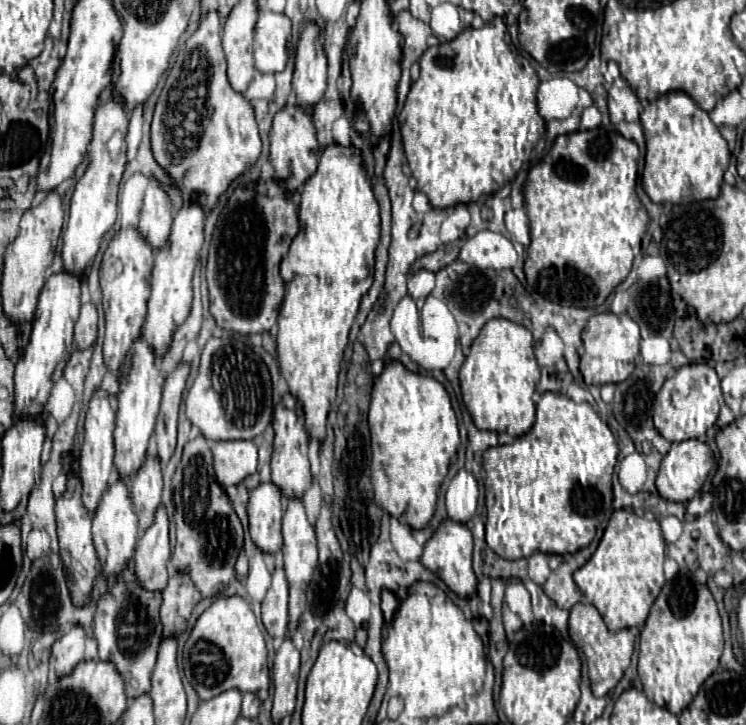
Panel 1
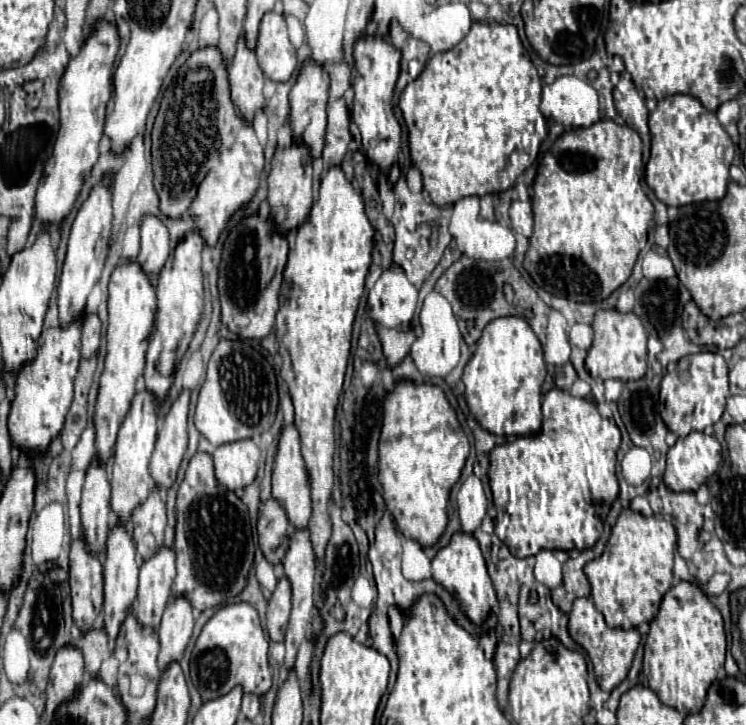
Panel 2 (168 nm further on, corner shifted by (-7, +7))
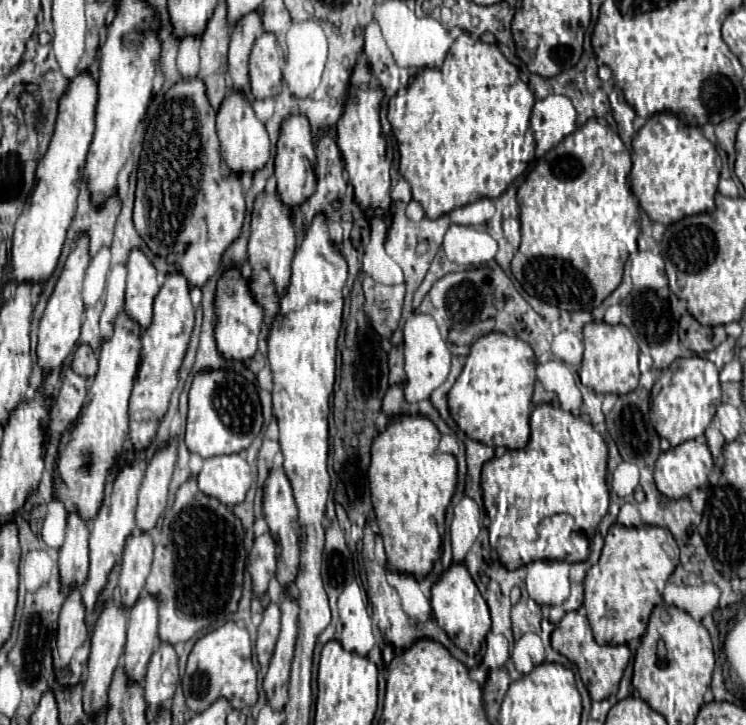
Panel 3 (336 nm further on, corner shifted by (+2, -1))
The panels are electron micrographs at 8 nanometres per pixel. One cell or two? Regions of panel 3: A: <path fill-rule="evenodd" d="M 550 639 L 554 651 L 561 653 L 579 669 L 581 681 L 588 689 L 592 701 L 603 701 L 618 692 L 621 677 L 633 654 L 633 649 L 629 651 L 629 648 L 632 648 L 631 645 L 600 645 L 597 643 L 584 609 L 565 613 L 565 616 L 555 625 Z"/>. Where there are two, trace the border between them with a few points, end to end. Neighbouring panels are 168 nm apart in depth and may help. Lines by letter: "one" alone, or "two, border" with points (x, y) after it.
A: one

